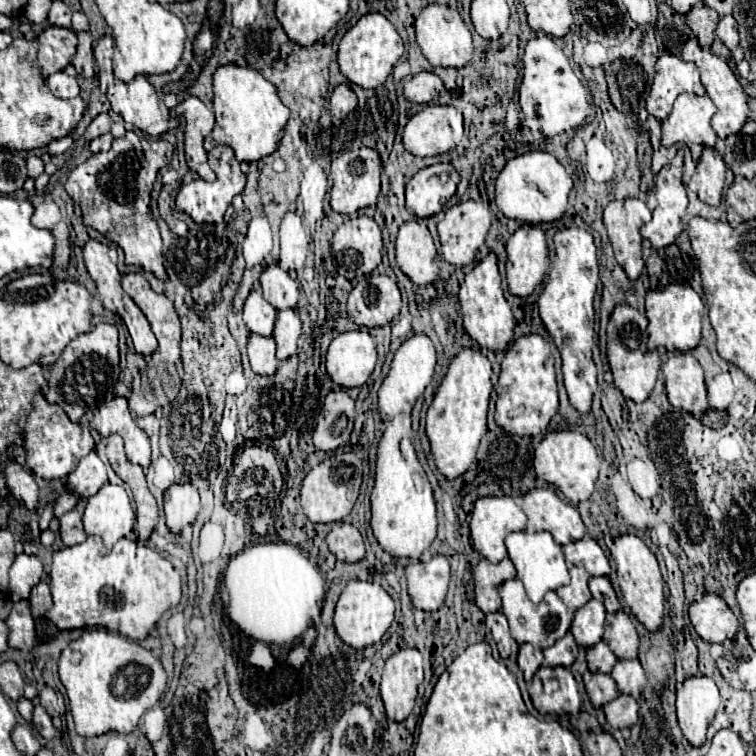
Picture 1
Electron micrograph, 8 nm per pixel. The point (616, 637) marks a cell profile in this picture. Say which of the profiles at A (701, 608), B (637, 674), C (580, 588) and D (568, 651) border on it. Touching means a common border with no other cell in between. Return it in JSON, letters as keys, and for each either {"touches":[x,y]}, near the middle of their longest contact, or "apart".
{"A":"apart","B":{"touches":[627,658]},"C":"apart","D":"apart"}

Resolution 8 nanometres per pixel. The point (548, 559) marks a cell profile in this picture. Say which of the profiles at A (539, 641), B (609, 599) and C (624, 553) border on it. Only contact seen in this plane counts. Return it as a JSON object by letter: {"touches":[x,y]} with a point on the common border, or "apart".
{"A":{"touches":[527,592]},"B":"apart","C":"apart"}

